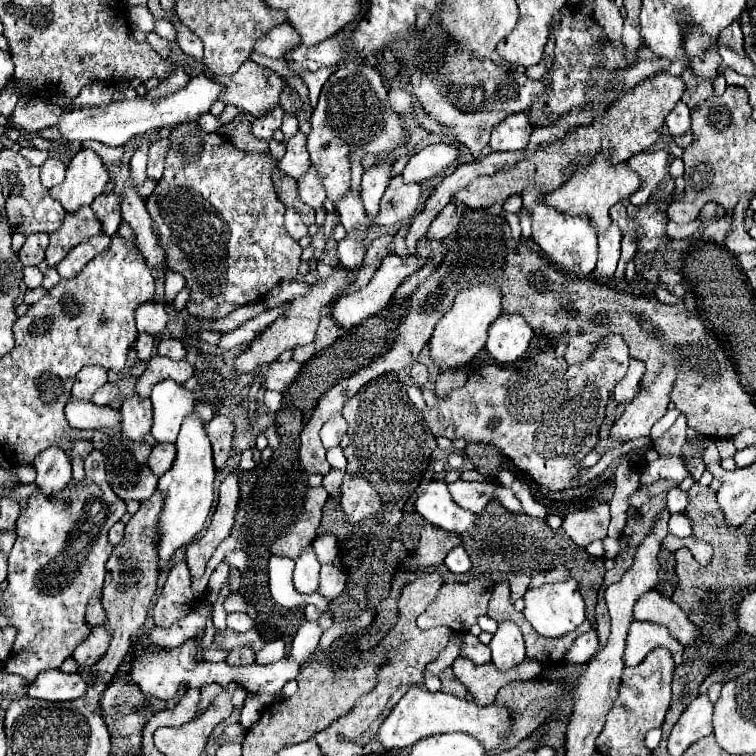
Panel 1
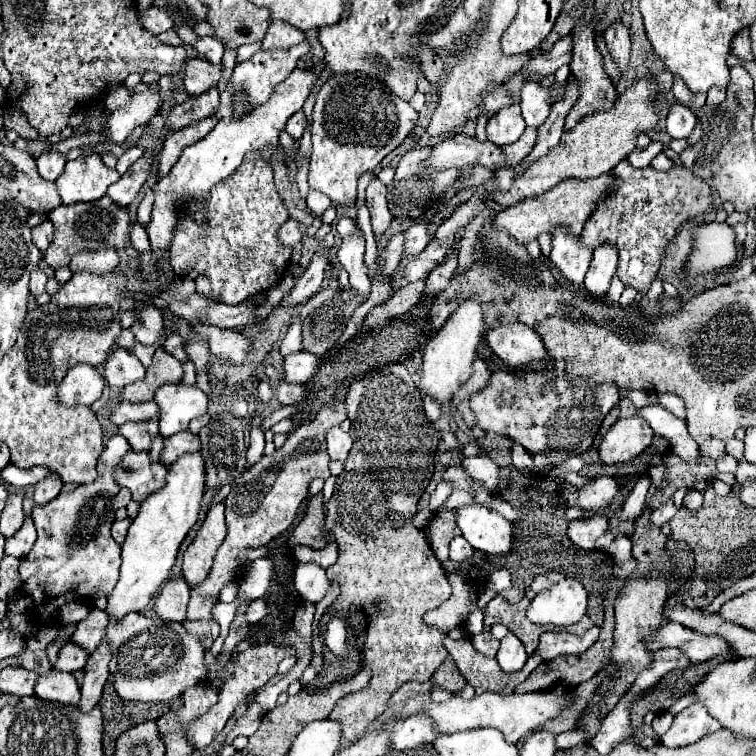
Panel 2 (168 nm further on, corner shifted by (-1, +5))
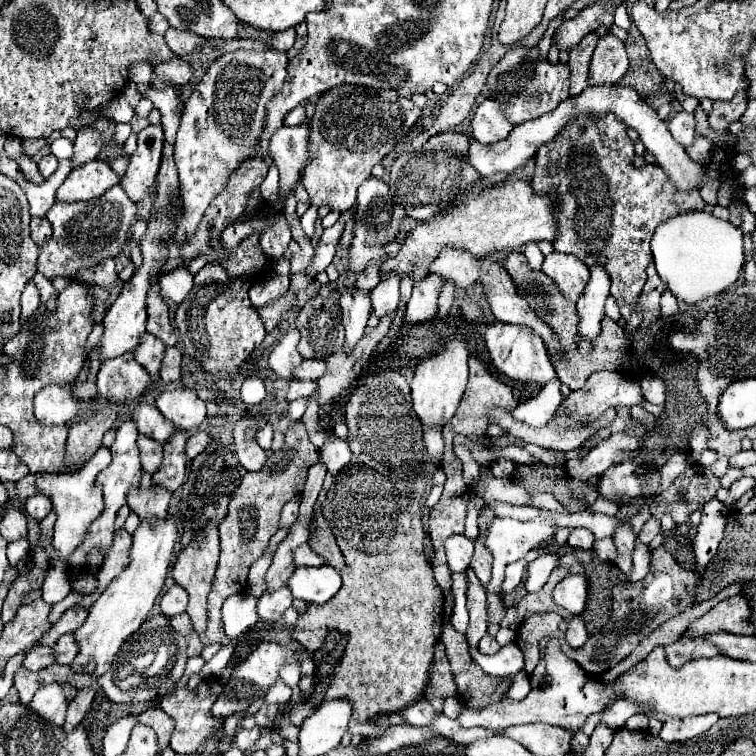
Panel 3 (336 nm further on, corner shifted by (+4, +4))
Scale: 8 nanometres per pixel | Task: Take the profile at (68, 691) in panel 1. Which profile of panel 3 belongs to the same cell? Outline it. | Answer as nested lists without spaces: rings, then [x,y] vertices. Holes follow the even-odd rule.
[[[58,683],[42,685],[36,691],[30,707],[38,715],[42,715],[44,719],[52,721],[54,725],[64,725],[64,717],[66,717],[66,709],[68,709],[68,697]]]

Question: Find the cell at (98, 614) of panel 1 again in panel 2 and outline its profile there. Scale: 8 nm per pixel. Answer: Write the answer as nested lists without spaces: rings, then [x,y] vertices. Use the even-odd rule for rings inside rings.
[[[93,608],[91,614],[83,622],[77,624],[77,630],[75,630],[71,640],[91,654],[101,644],[101,640],[105,636],[107,624],[109,624],[107,622],[107,614],[103,610]]]

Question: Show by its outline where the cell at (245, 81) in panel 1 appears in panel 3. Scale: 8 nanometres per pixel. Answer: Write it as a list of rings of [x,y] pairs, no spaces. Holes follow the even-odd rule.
[[[172,57],[166,63],[156,63],[152,67],[154,67],[152,83],[156,79],[162,79],[166,85],[186,85],[192,79],[192,67],[178,57]]]

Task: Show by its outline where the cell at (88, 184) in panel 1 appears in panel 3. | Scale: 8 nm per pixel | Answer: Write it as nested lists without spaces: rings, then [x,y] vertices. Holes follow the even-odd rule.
[[[94,159],[82,167],[70,171],[66,181],[56,191],[58,201],[90,201],[106,193],[112,185],[116,185],[120,177],[110,169],[106,161]]]

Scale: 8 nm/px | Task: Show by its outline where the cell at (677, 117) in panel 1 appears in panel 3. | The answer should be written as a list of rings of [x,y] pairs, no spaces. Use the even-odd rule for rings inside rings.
[[[676,113],[670,121],[668,121],[668,129],[670,129],[670,133],[672,133],[672,137],[680,143],[680,145],[684,145],[684,147],[688,147],[688,145],[692,145],[692,141],[694,141],[694,115],[690,115],[690,113]]]

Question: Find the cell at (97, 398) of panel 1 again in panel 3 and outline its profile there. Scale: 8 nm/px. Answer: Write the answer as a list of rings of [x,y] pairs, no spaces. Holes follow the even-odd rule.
[[[132,353],[112,357],[110,361],[104,361],[98,371],[98,383],[96,383],[98,399],[94,405],[98,405],[100,401],[118,401],[118,403],[126,403],[126,405],[136,405],[144,397],[148,383],[150,383],[148,371],[142,365],[138,365],[138,361],[134,361]]]

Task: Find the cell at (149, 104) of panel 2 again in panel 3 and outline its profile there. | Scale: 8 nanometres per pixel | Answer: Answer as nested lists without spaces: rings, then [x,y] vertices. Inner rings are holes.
[[[92,127],[80,129],[78,137],[74,141],[74,155],[72,155],[74,167],[80,167],[80,165],[96,159],[100,149],[102,149],[102,135]]]

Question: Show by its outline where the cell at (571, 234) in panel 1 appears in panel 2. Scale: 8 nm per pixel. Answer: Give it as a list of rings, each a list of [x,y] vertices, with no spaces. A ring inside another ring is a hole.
[[[555,230],[553,234],[553,250],[549,260],[553,262],[553,266],[557,266],[557,270],[563,274],[565,280],[573,282],[575,286],[583,286],[583,278],[585,272],[589,268],[593,250],[583,244],[579,244],[577,236],[571,236],[565,230]]]

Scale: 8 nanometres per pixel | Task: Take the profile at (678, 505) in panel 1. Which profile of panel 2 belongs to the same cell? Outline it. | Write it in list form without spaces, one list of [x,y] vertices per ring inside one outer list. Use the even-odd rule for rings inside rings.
[[[669,500],[667,504],[663,504],[661,508],[657,508],[657,510],[653,510],[653,514],[651,514],[651,524],[653,526],[663,526],[663,524],[667,524],[673,516],[675,516],[675,512],[677,512],[677,508],[675,508],[675,504],[673,504],[673,500]]]

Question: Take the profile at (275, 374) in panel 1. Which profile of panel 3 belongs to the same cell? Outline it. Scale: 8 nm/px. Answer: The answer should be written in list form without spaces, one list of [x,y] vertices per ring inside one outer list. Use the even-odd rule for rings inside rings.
[[[304,359],[296,369],[294,369],[294,379],[300,381],[308,381],[308,379],[320,379],[322,373],[326,369],[324,361],[316,361],[316,359]]]

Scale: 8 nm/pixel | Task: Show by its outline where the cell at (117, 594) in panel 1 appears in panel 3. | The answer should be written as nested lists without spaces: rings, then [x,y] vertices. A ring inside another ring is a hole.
[[[86,687],[86,689],[80,689],[78,695],[70,701],[68,715],[66,715],[66,723],[64,723],[64,731],[66,733],[70,733],[82,721],[82,717],[86,715],[86,711],[88,711],[94,695],[96,695],[96,691],[90,689],[90,687]]]

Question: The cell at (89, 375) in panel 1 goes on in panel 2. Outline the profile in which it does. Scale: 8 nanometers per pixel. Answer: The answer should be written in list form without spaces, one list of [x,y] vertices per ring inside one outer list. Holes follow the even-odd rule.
[[[77,364],[61,380],[57,388],[57,402],[65,408],[79,406],[79,404],[91,406],[95,400],[101,398],[103,386],[105,386],[105,380],[95,366]]]

